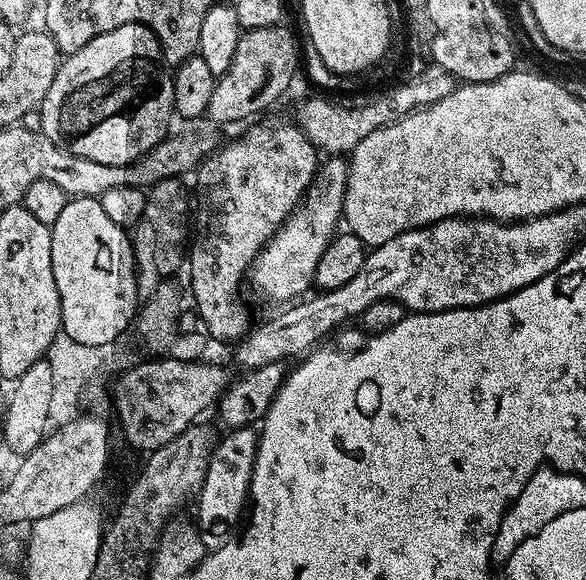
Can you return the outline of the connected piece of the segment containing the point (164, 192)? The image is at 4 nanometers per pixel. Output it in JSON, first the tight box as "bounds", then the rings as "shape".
{"bounds":[131,179,191,298],"shape":[[[164,179],[153,184],[146,194],[143,215],[133,228],[131,242],[137,263],[137,289],[142,298],[149,298],[161,282],[168,280],[185,261],[189,237],[187,223],[191,221],[191,201],[182,180]]]}

